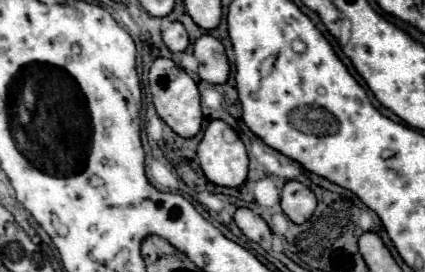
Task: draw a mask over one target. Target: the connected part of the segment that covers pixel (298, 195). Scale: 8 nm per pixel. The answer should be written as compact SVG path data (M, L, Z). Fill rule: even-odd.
M292 180L292 182L286 182L282 188L280 206L294 224L304 224L316 208L316 196L304 184Z

